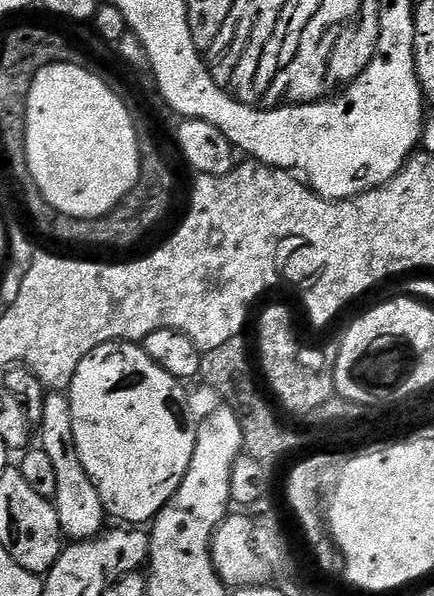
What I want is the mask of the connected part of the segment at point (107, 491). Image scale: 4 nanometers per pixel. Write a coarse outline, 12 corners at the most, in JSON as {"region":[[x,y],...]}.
{"region":[[131,341],[86,355],[74,443],[140,527],[194,459],[185,386]]}

